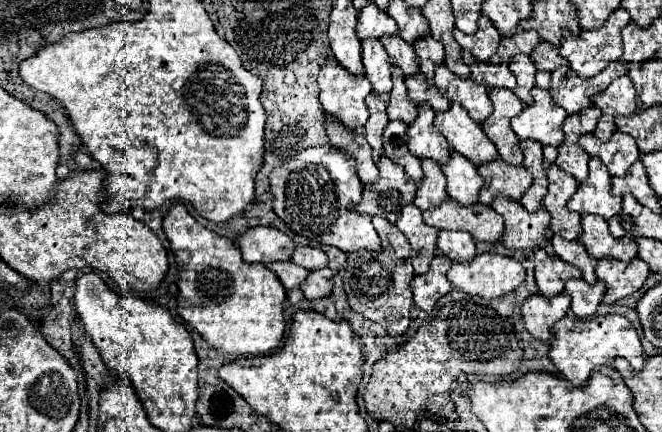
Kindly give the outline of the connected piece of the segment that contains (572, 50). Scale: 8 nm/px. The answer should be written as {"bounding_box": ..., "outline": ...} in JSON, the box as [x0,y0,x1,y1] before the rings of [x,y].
{"bounding_box":[560,7,630,79],"outline":[[[618,7],[616,11],[610,13],[610,17],[606,19],[606,23],[598,29],[590,29],[584,31],[580,29],[578,35],[572,35],[568,29],[562,29],[562,41],[560,41],[560,55],[566,57],[570,61],[570,67],[584,79],[598,75],[604,67],[608,67],[608,63],[618,61],[622,57],[622,37],[620,37],[620,29],[624,25],[630,23],[630,13],[622,7]]]}

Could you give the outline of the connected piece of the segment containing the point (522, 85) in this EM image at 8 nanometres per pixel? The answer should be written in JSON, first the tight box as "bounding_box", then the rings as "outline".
{"bounding_box":[510,55,536,105],"outline":[[[514,55],[510,59],[510,71],[514,73],[518,85],[514,87],[514,93],[516,97],[530,105],[532,103],[532,95],[530,95],[530,89],[536,85],[534,83],[534,75],[536,75],[536,67],[532,63],[532,59],[528,55]]]}

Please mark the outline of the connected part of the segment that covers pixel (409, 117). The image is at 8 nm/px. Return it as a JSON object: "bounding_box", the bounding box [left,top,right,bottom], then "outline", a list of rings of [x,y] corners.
{"bounding_box":[388,67,416,125],"outline":[[[392,67],[392,81],[394,81],[394,87],[390,91],[390,103],[388,103],[388,117],[390,121],[392,119],[400,119],[404,121],[406,125],[410,125],[414,119],[416,119],[416,105],[408,99],[408,91],[406,91],[406,85],[404,85],[404,73],[400,67]]]}

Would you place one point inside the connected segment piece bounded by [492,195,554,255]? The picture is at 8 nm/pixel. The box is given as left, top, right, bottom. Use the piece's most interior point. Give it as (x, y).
(522, 230)

